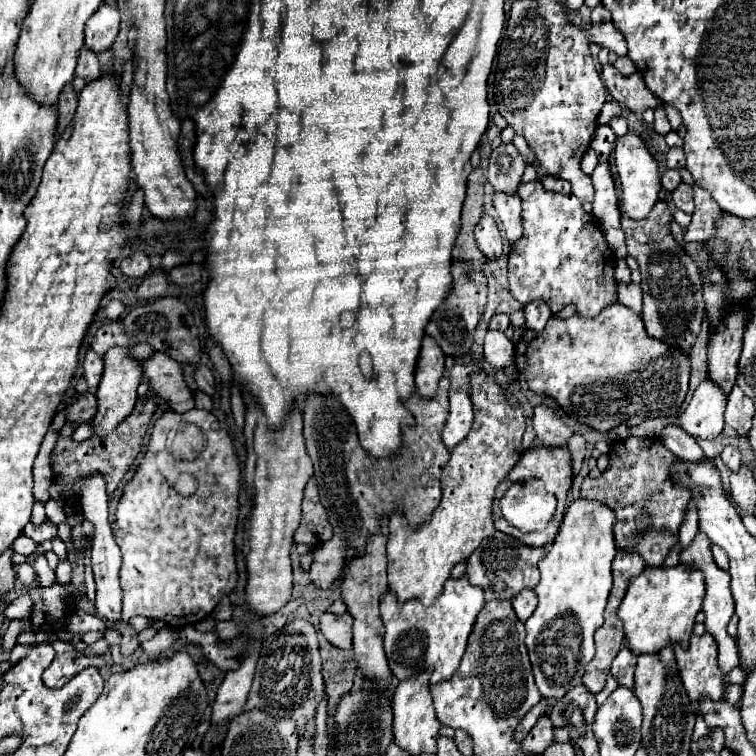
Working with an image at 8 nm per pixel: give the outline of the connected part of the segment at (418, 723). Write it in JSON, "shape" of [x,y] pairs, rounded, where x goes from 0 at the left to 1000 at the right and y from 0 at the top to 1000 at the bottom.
{"shape":[[[567,890],[528,901],[520,917],[520,964],[522,964],[522,983],[528,988],[536,988],[544,999],[557,999],[557,996],[573,996],[578,993],[578,975],[581,975],[581,951],[575,946],[575,935],[570,927],[567,917]]]}

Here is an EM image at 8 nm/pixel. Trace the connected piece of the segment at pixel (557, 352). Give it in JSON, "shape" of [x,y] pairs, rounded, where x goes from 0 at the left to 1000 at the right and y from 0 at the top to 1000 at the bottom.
{"shape":[[[811,401],[784,422],[758,417],[742,425],[750,438],[731,438],[731,425],[737,425],[737,419],[729,419],[721,435],[713,440],[694,438],[681,456],[681,483],[697,499],[702,517],[724,520],[747,541],[753,552],[798,573],[821,560],[843,562],[853,554],[896,549],[911,512],[914,475],[906,464],[893,464],[877,451],[861,448],[845,414],[821,401]]]}

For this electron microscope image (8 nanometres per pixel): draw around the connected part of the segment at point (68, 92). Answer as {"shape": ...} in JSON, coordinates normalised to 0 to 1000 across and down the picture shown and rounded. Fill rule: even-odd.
{"shape":[[[89,110],[78,126],[75,134],[75,144],[78,144],[78,176],[86,171],[86,165],[91,165],[91,160],[99,152],[102,144],[102,123],[97,118],[97,110]]]}

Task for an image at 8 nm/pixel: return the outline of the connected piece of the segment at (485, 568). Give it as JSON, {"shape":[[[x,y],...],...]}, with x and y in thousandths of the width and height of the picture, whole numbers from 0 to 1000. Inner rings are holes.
{"shape":[[[655,705],[642,713],[631,729],[623,731],[618,745],[618,763],[626,774],[634,774],[642,782],[642,792],[679,792],[692,779],[705,779],[710,774],[710,745],[721,737],[721,726],[700,724],[681,710],[668,705]]]}

